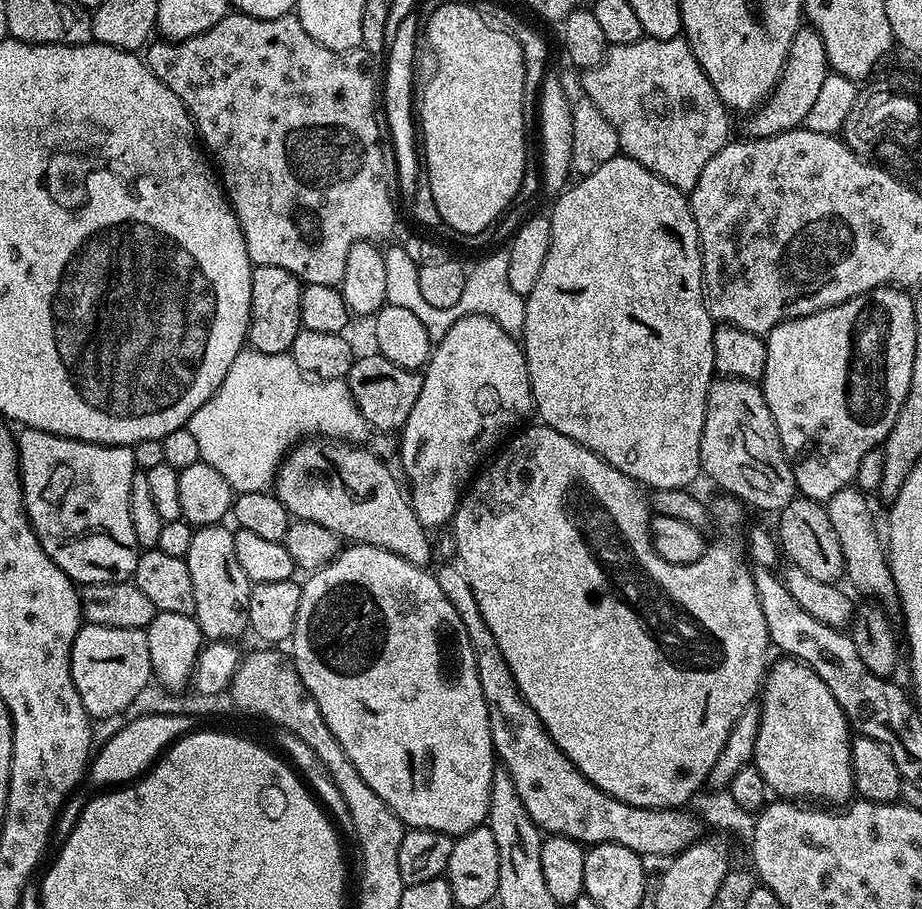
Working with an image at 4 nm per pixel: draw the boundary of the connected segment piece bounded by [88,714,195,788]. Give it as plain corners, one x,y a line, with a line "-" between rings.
152,714
142,716
122,730
118,731
100,750
89,763
88,780
98,788
120,786
143,775
159,756
176,739
187,735
195,727
193,720
188,716
176,716
174,714

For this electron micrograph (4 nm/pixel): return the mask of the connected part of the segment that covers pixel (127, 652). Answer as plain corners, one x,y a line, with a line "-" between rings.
85,623
74,638
74,646
70,654
70,674
74,678
78,698
82,698
82,706
93,721
108,720
111,716
126,711
143,694
148,680
150,684
153,679
147,631
142,628
115,628

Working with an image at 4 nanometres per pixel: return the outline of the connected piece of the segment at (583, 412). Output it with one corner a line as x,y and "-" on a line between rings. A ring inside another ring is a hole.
621,154
610,162
606,162
606,166
598,166
598,170
594,170
589,176
581,176
579,181
565,187
564,191
555,197
553,204
556,205
553,206
552,212
550,211
550,219
552,221
550,250
546,254
546,262
542,262
542,274
538,274
538,282
534,282
534,290
530,290
530,294
525,299
525,324
522,333
522,347
524,356
528,360
528,377
532,387
532,403
535,415
540,415
537,417
547,424
549,428
558,430
558,434
566,434
571,440
578,442
586,450
598,454
598,458
602,458
610,466
614,466
614,470
626,474
631,480
635,480
637,484
645,489
687,489
689,486
692,486
688,484
694,483
696,475
699,477
702,472
700,466
700,443
702,442
702,430
704,429
704,419
706,418
708,391
716,372
716,363
714,362
714,334
716,333
716,328
714,327
712,315
708,312
708,301
704,298
704,267
702,266
702,254
700,253
698,226
694,222
692,207
688,205
688,196
683,192
679,192
674,186
670,186
670,182
666,182
661,176
655,176
653,172
646,170
646,166
642,166
628,156

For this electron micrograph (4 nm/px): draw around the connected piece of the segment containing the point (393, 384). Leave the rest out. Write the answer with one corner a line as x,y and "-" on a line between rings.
357,355
353,359
346,377
348,389
369,429
377,428
380,432
399,433
406,418
410,418
410,410
414,410
414,402
418,402
418,394
422,394
424,377
419,371
398,366
385,356
371,355

